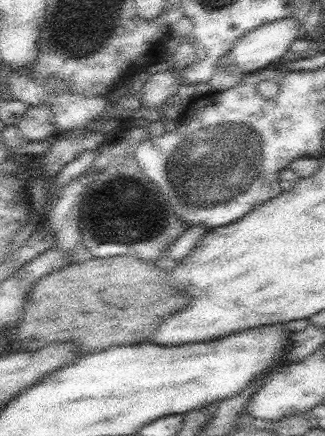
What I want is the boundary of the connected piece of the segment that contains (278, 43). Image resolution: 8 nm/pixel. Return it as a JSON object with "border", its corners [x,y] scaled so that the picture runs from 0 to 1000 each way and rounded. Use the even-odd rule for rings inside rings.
{"border":[[[908,39],[871,41],[828,57],[772,69],[742,85],[698,126],[754,172],[828,154],[877,133],[895,101],[938,83],[938,64],[914,55]]]}

